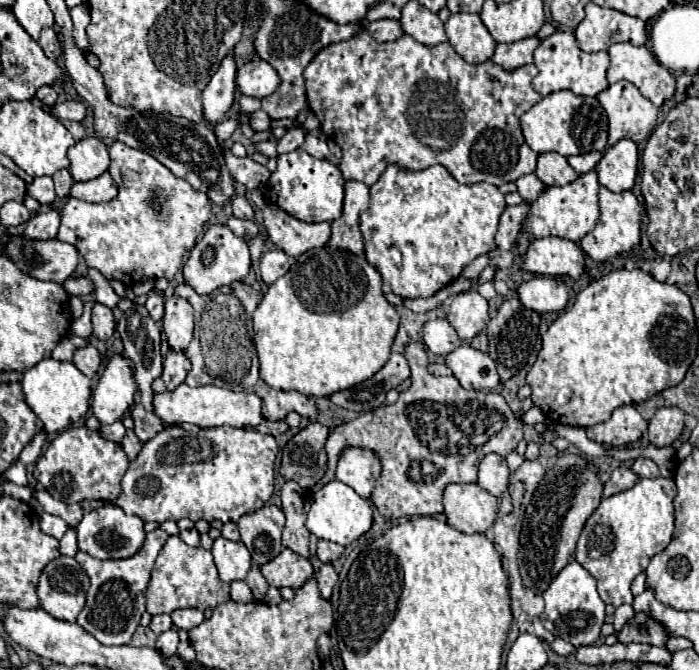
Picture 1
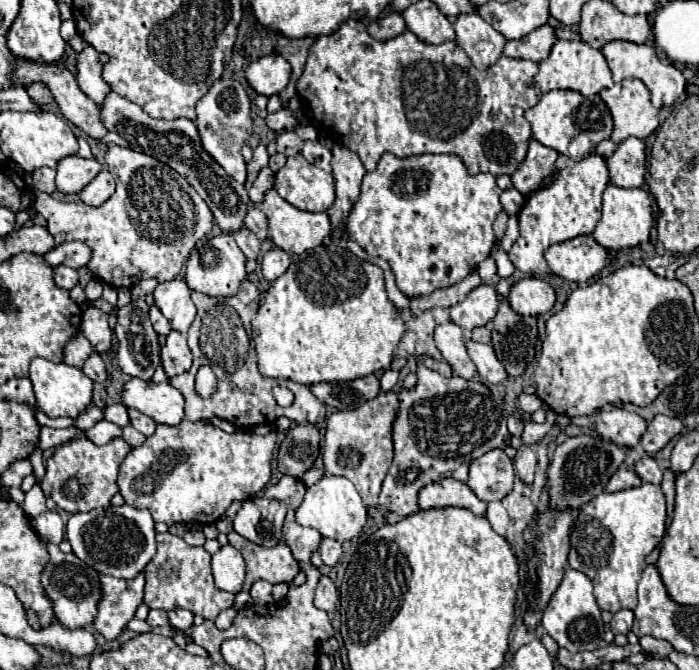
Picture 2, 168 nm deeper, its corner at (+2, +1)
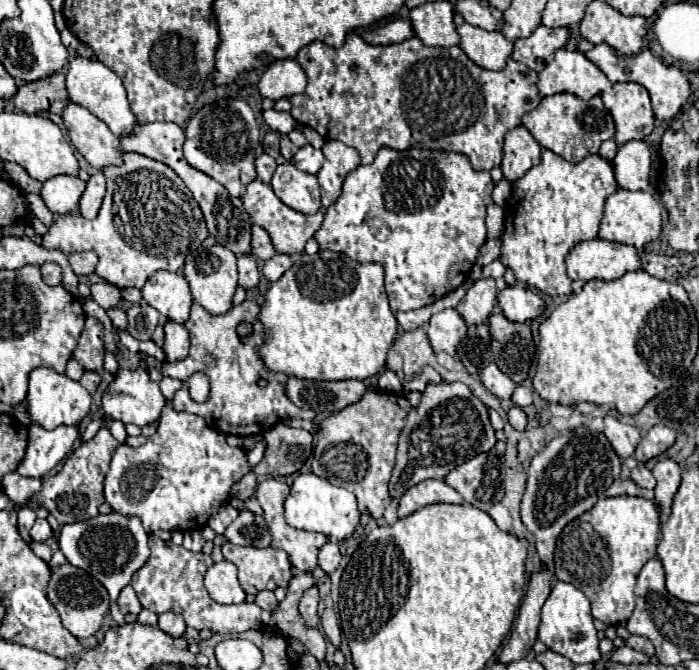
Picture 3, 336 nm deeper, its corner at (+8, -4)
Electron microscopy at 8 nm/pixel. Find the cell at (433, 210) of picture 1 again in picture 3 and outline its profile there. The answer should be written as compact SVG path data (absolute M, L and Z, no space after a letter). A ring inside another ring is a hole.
M383 147L383 149L379 149L379 153L375 155L375 161L371 165L359 165L355 171L351 171L347 175L347 179L343 183L341 197L325 211L325 221L323 221L321 229L315 233L315 239L321 245L321 249L345 253L347 257L351 257L359 263L366 263L366 261L379 263L385 269L385 291L387 291L389 305L393 311L419 309L419 307L425 307L429 303L435 303L437 299L441 299L449 291L457 289L463 281L467 281L471 267L479 255L479 249L487 241L485 217L487 217L487 205L493 203L491 193L493 193L493 181L491 181L489 171L475 171L465 155L445 153L445 151L429 151L429 149L409 149L409 151L401 153L401 151L393 151L393 149Z

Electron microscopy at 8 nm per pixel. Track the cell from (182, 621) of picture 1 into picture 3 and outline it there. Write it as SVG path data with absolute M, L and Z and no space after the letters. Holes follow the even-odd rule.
M161 613L157 625L161 631L169 633L171 637L183 637L183 633L185 633L185 621L177 613Z

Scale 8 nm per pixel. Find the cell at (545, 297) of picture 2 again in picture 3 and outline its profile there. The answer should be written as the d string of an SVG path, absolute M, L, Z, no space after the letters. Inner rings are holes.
M527 285L505 287L497 295L497 301L499 301L499 307L505 313L505 317L509 321L517 321L517 323L533 321L535 317L543 315L543 311L545 311L545 301L541 299L541 295L535 293Z

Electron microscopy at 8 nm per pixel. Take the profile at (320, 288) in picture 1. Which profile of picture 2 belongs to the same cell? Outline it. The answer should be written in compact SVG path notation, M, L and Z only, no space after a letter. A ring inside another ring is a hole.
M317 246L297 256L287 272L271 284L253 320L259 372L269 378L289 378L305 386L317 382L345 382L375 374L381 368L387 370L403 334L405 324L387 298L383 270L339 246Z

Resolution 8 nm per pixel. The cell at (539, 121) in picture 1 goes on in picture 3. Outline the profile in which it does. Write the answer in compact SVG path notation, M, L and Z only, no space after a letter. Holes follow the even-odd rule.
M571 93L543 97L541 103L533 111L523 115L521 123L525 129L529 129L529 133L535 137L535 141L543 149L553 151L555 155L559 155L571 163L579 163L587 155L595 155L599 151L599 145L605 139L613 139L613 135L615 135L613 119L611 119L609 111L605 111L599 97L583 101Z

